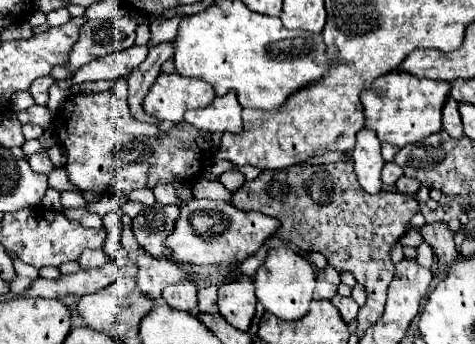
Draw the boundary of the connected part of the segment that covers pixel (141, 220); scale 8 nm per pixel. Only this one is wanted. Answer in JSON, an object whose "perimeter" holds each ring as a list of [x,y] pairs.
{"perimeter":[[[158,204],[144,206],[140,214],[132,220],[132,232],[138,240],[138,244],[150,252],[152,256],[164,254],[164,238],[172,232],[174,222],[178,218],[178,206],[176,204]]]}

